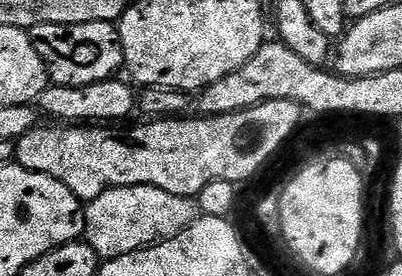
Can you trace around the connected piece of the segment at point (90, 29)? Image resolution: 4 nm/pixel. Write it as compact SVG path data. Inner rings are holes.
M91 21L90 23L40 23L28 28L31 45L35 45L35 53L43 61L50 80L59 87L82 87L98 83L104 79L112 79L122 70L125 58L121 52L121 37L113 23Z

